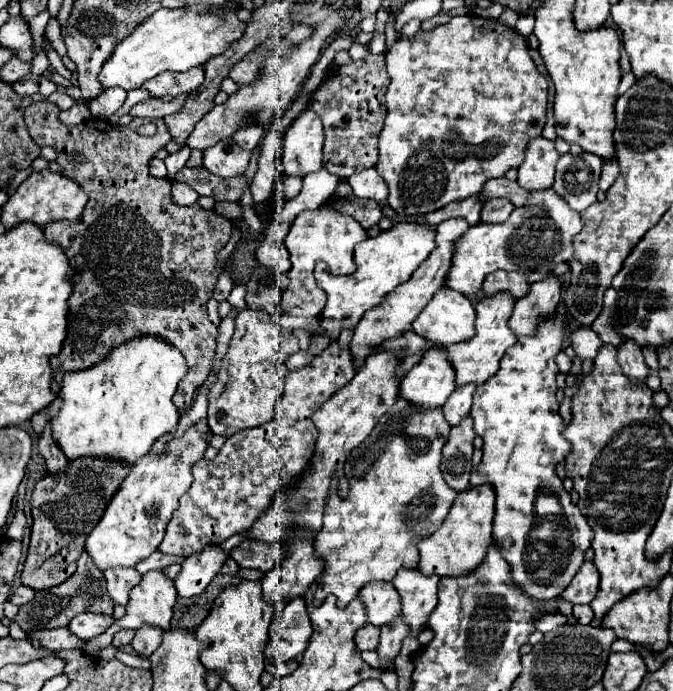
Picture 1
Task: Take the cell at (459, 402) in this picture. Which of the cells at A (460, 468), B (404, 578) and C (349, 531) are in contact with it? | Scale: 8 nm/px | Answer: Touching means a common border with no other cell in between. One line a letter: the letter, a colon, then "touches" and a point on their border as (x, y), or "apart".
A: touches (461, 420)
B: apart
C: touches (444, 417)

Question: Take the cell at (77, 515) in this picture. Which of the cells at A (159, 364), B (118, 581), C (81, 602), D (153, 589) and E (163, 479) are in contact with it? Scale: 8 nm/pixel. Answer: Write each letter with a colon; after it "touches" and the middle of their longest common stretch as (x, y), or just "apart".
A: touches (102, 457)
B: apart
C: touches (66, 579)
D: apart
E: touches (106, 508)

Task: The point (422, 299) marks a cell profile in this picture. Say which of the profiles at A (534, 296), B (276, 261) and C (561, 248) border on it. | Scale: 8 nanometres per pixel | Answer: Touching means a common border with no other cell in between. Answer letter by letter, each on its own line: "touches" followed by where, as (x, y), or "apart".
A: apart
B: apart
C: touches (453, 254)

